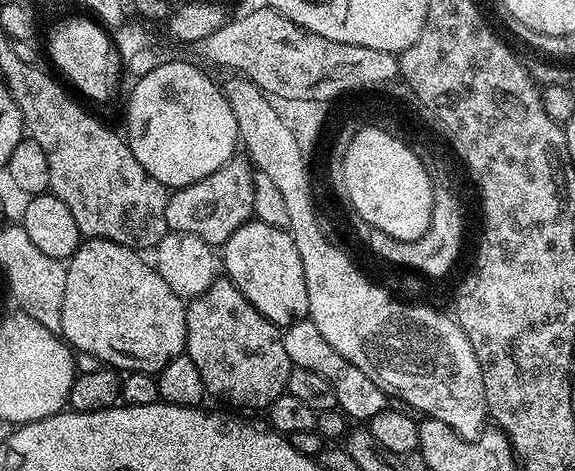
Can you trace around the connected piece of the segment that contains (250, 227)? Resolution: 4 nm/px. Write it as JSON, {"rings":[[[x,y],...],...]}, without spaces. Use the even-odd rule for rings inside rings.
{"rings":[[[257,219],[247,221],[221,246],[220,265],[230,282],[246,296],[248,303],[252,303],[252,307],[256,307],[256,311],[274,325],[285,327],[307,316],[308,287],[304,283],[304,267],[300,263],[300,251],[296,251],[296,243],[287,230],[265,225]]]}

